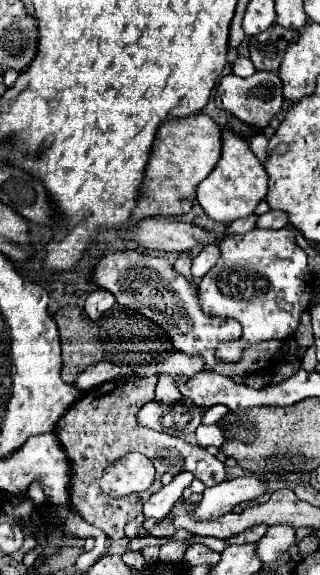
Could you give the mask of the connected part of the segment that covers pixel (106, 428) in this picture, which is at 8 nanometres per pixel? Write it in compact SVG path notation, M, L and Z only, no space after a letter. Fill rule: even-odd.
M131 376L131 378L121 378L115 382L105 382L93 390L85 392L55 426L55 434L71 462L71 506L89 524L101 528L111 542L119 542L121 538L125 538L125 526L141 514L143 502L162 488L163 474L170 472L170 474L176 475L187 470L195 478L199 478L205 486L213 486L213 484L219 484L225 480L225 464L219 462L205 448L187 444L181 438L175 438L169 434L141 428L137 424L139 408L155 398L155 382L157 380L153 376L151 378L133 378ZM127 452L145 454L154 464L156 477L149 490L131 494L129 502L119 502L101 492L99 478L101 478L103 468L109 462L121 458Z

